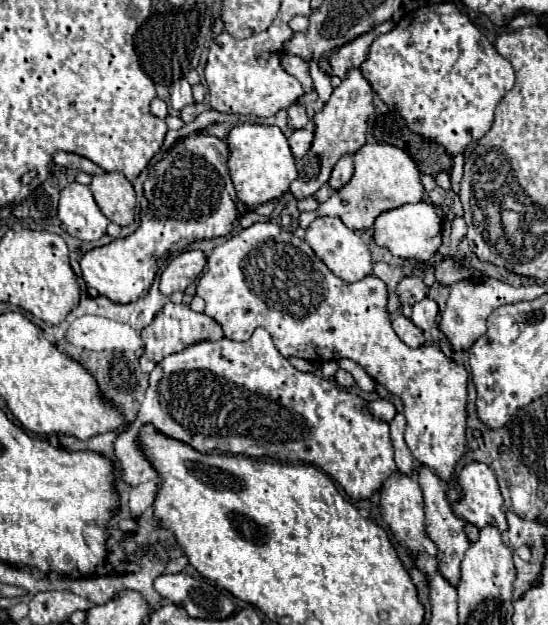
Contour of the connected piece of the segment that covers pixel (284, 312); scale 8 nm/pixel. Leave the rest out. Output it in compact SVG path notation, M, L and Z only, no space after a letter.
M266 221L242 229L238 235L212 249L212 253L208 255L206 271L198 281L198 295L206 301L204 313L216 319L224 329L224 335L232 341L246 341L256 327L262 327L270 333L276 349L284 357L302 357L316 365L324 361L340 361L342 357L348 357L354 363L358 363L374 381L386 387L392 395L400 397L406 417L404 437L414 459L434 469L434 473L446 483L446 495L450 503L456 503L460 499L460 487L454 481L454 467L468 451L468 373L458 361L448 359L438 347L438 343L428 343L412 349L398 339L390 325L390 315L386 311L388 289L382 279L368 275L356 283L346 283L340 277L336 277L314 255L314 251L304 239L296 239L280 225Z

